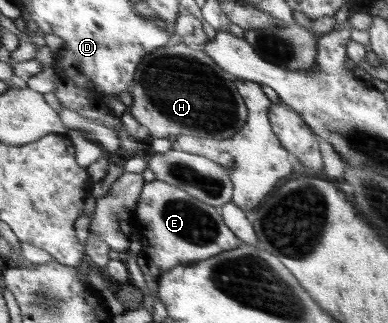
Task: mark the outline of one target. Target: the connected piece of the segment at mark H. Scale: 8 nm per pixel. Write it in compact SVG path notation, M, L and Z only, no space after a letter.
M188 44L170 45L152 52L142 60L137 72L137 82L132 90L134 105L128 110L146 124L154 137L168 138L175 134L188 136L214 136L216 140L226 140L242 130L248 119L248 108L244 97L236 92L234 78L229 77L225 70L213 61L209 54L200 50L192 50Z

